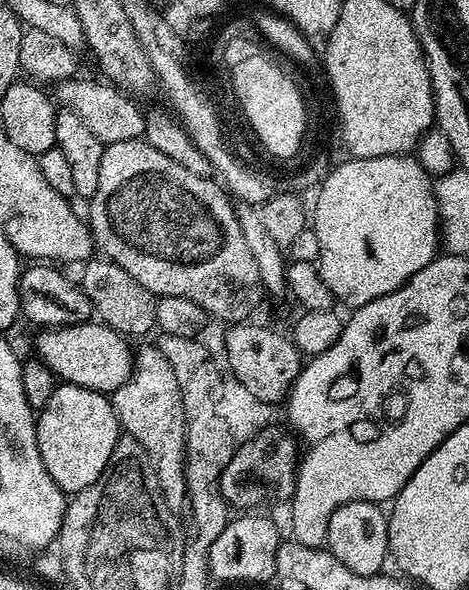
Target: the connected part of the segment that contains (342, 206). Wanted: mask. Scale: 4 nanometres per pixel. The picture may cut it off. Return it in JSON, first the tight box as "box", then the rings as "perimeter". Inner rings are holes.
{"box":[313,155,441,310],"perimeter":[[[410,155],[381,158],[347,158],[344,164],[332,167],[317,188],[319,197],[313,204],[313,227],[320,239],[317,261],[325,286],[333,290],[336,301],[347,310],[354,310],[381,298],[405,284],[417,270],[429,266],[441,248],[439,207],[435,201],[432,177]]]}

